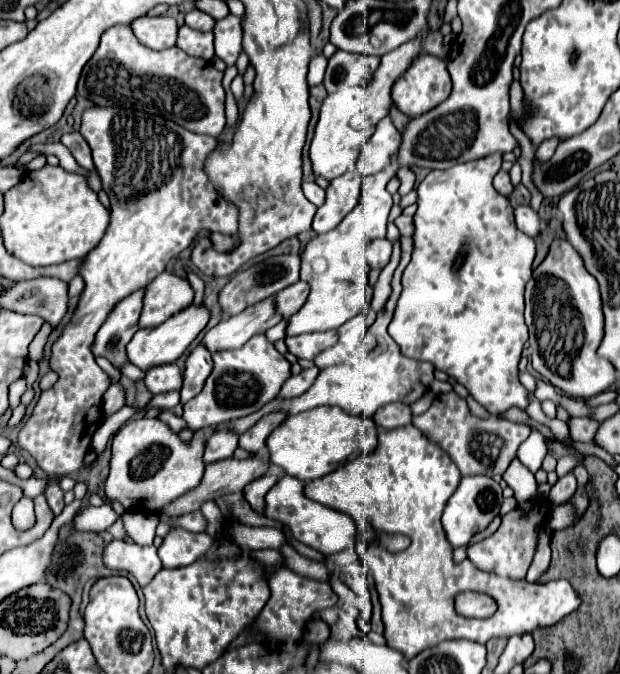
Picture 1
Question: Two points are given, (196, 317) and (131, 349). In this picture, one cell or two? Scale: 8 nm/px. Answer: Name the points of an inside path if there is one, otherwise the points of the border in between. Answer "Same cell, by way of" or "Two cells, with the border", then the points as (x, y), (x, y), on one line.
Same cell, by way of (182, 328), (148, 352), (134, 355)

